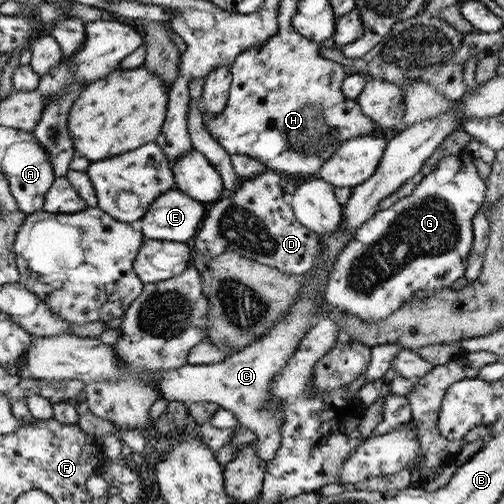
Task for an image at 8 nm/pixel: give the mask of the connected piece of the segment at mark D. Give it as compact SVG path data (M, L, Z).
M269 169L257 177L248 178L234 193L225 193L213 202L194 241L194 250L208 258L235 252L260 264L276 267L282 273L295 275L304 275L316 268L323 250L320 233L300 223L292 204L284 200L280 180L278 171Z

